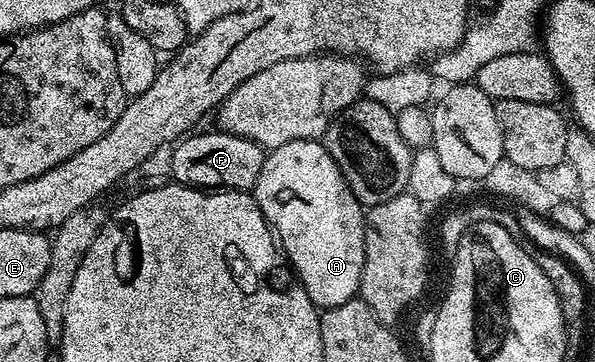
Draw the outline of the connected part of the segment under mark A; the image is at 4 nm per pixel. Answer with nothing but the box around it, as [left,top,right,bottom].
[251,140,365,310]

